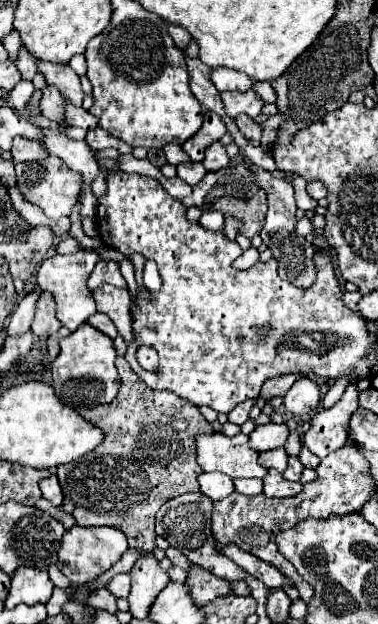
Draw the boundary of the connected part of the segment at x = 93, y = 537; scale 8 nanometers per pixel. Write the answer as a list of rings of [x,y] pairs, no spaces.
[[[72,526],[62,538],[62,546],[58,550],[58,564],[56,566],[60,568],[60,572],[64,576],[68,576],[72,586],[80,586],[80,584],[96,580],[100,574],[110,570],[122,558],[122,554],[126,550],[128,550],[126,536],[116,528],[108,528],[108,526],[90,526],[90,528]]]

